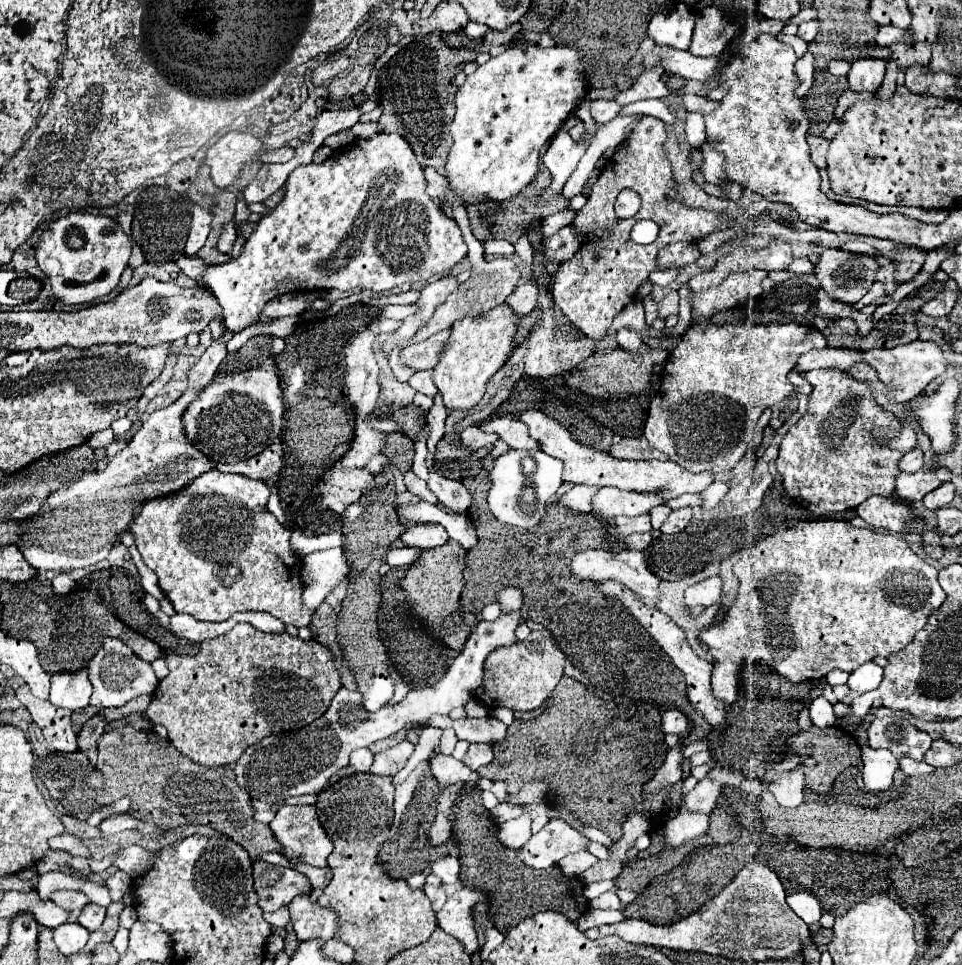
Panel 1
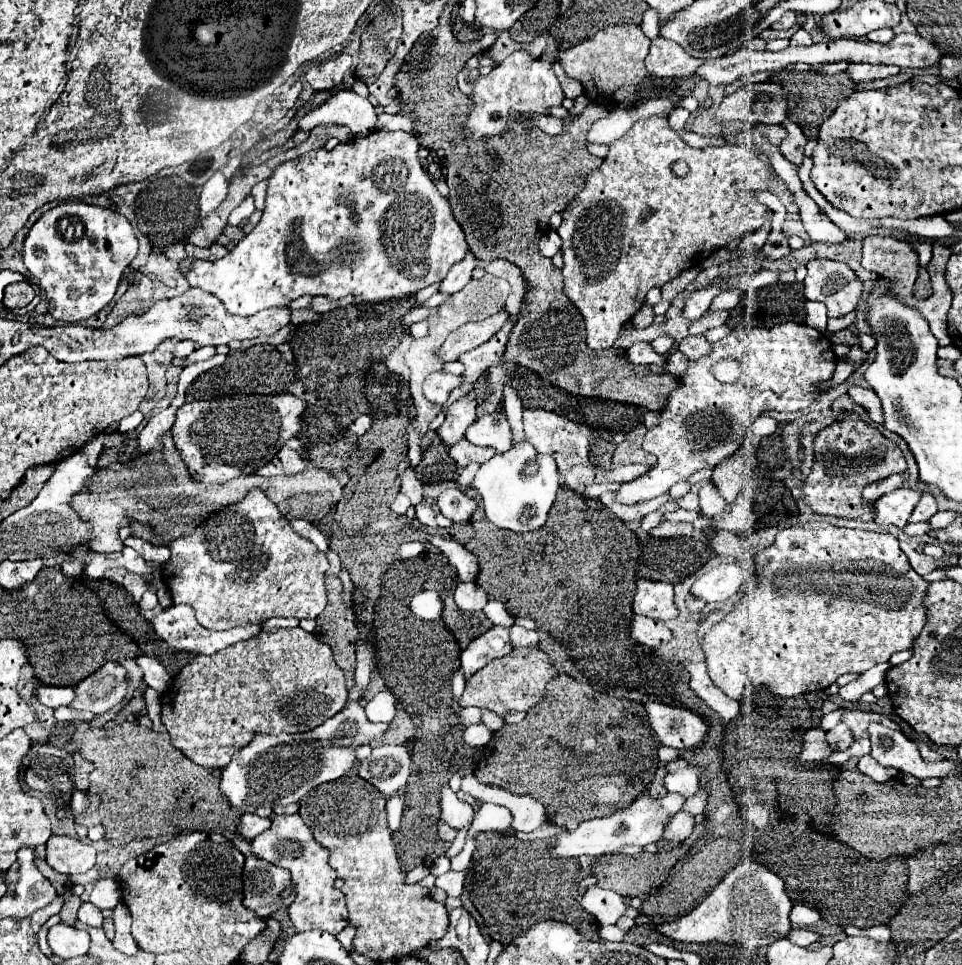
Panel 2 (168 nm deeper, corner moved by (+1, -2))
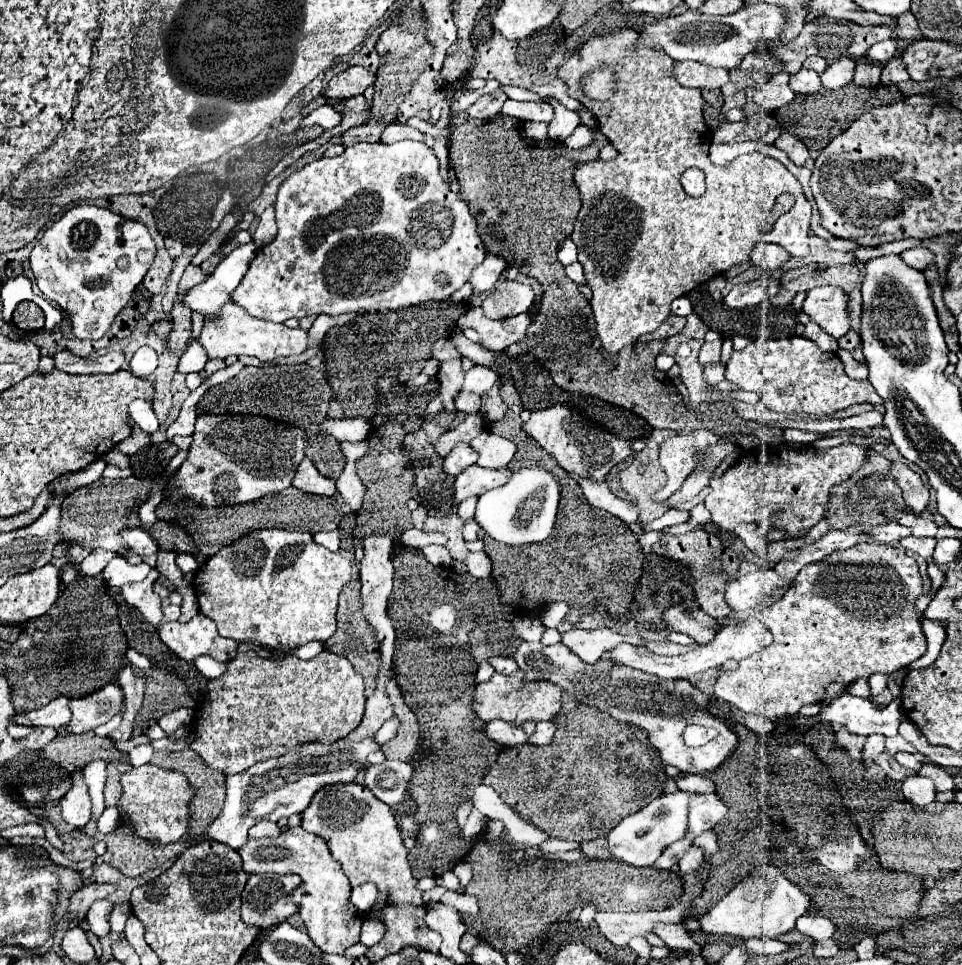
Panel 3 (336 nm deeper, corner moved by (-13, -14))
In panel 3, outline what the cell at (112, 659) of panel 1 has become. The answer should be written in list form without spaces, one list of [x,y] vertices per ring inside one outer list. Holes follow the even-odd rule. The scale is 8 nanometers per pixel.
[[[108,683],[92,695],[70,699],[68,707],[72,711],[72,719],[68,723],[70,733],[84,733],[96,729],[98,725],[108,723],[122,707],[124,693],[120,687]]]

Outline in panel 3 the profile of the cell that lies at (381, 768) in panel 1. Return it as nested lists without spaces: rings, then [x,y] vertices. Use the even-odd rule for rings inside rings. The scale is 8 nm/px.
[[[386,761],[366,767],[366,787],[386,805],[396,805],[404,799],[410,777],[412,765],[404,761]]]

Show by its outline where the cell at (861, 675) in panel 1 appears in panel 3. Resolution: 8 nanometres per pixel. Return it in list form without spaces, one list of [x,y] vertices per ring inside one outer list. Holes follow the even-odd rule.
[[[846,693],[844,697],[832,699],[818,713],[818,723],[838,722],[856,735],[880,733],[886,737],[898,735],[898,728],[904,714],[901,700],[892,700],[889,705],[876,709],[870,699]]]

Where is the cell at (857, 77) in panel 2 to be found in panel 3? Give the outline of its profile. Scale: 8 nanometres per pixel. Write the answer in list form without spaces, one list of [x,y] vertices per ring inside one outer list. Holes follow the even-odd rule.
[[[894,57],[890,63],[886,63],[882,69],[882,77],[880,77],[880,81],[884,85],[896,85],[896,83],[902,83],[908,79],[910,79],[910,75],[908,75],[904,61],[900,57]]]

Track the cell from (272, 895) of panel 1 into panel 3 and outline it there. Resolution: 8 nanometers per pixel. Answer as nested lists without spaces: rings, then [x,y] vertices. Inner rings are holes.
[[[250,875],[242,891],[242,921],[258,929],[268,929],[286,921],[298,911],[292,903],[292,891],[300,881],[298,875]]]

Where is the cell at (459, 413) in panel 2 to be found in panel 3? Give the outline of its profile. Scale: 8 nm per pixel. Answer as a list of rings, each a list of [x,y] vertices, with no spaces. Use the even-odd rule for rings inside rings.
[[[460,443],[452,449],[452,453],[444,459],[444,471],[452,477],[460,475],[460,471],[464,471],[466,467],[474,465],[478,461],[476,451],[468,445],[468,443]]]

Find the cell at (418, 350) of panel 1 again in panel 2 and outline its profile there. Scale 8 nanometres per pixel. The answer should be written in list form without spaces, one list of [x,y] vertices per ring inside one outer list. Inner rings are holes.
[[[500,309],[496,315],[490,315],[484,321],[478,323],[466,323],[462,327],[458,327],[456,331],[452,331],[448,335],[448,339],[442,343],[442,347],[438,349],[438,357],[448,363],[448,361],[458,361],[458,357],[470,349],[476,349],[478,345],[486,343],[506,321],[508,311]]]

